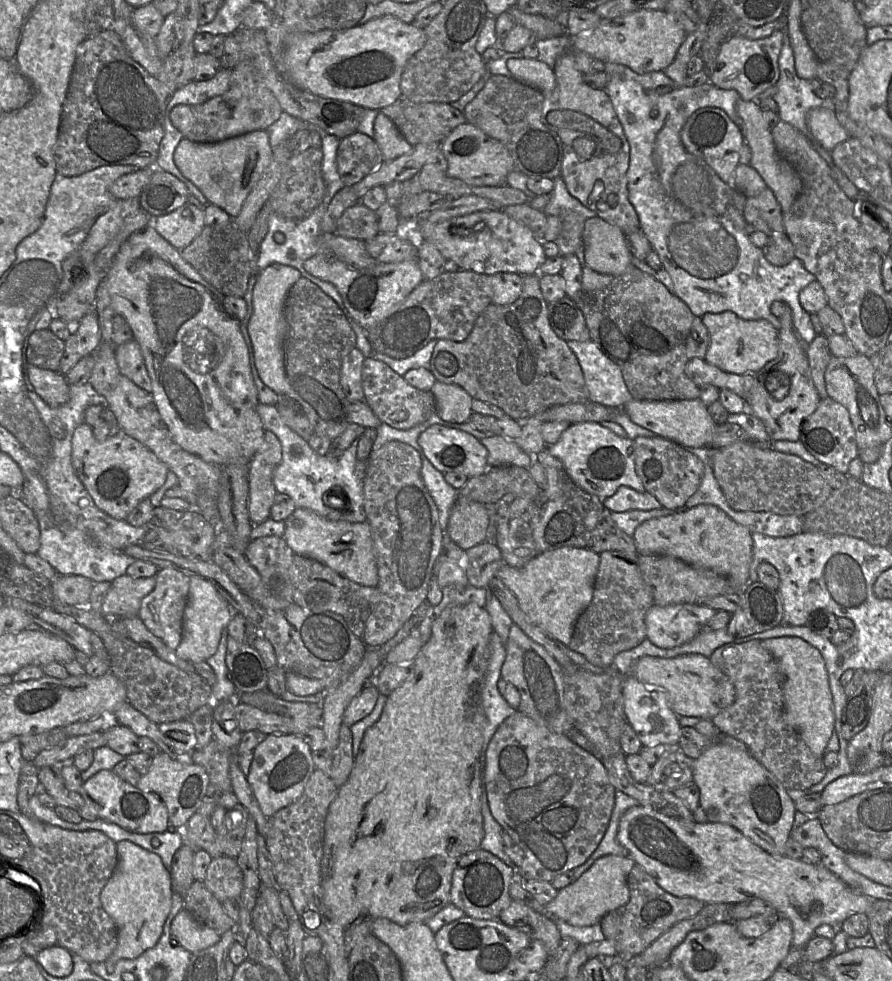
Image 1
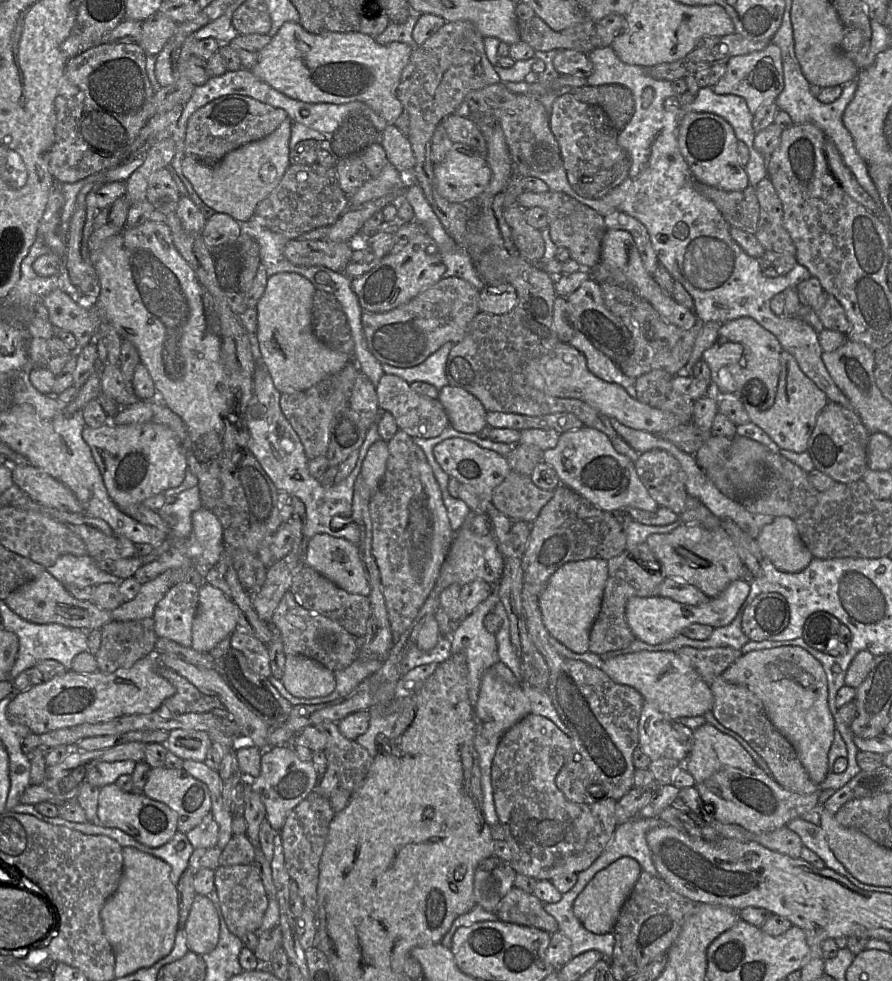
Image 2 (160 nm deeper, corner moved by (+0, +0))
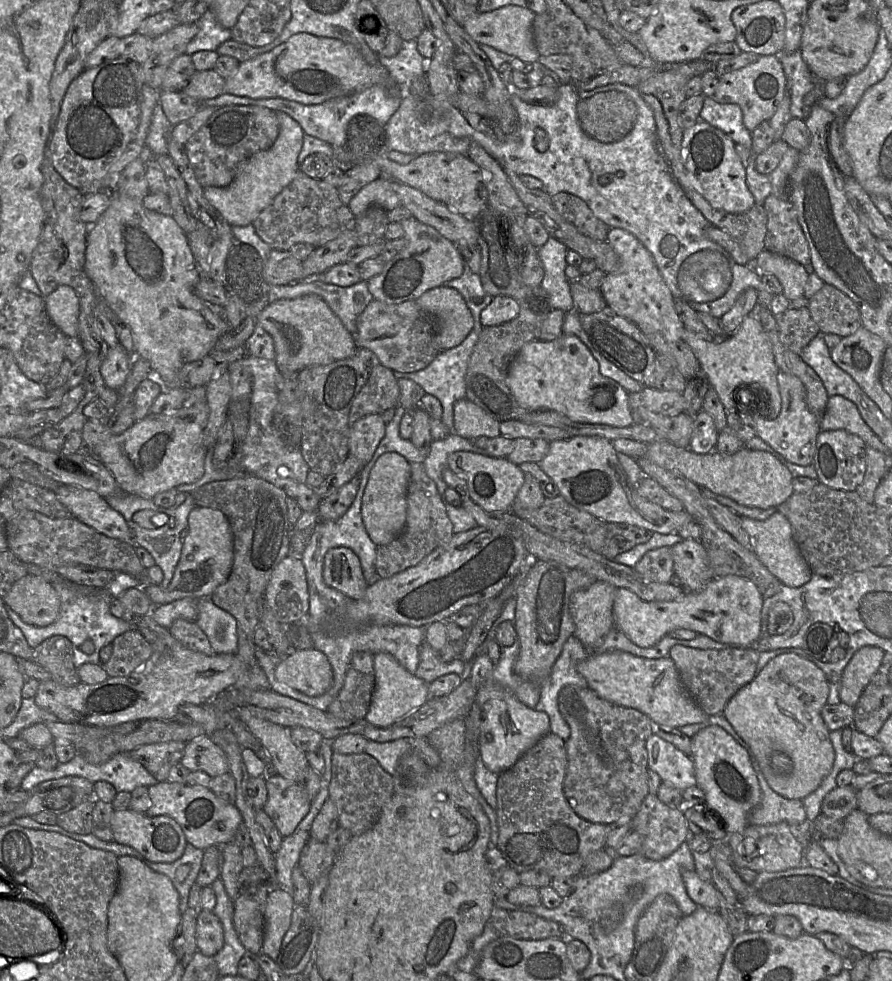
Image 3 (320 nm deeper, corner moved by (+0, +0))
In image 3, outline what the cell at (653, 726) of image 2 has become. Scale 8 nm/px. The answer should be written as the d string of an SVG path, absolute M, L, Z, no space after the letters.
M653 733L646 741L648 768L659 774L662 781L680 791L697 785L694 763L672 743Z

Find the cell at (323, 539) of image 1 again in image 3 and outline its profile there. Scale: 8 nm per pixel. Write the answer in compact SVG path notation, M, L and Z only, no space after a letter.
M349 548L328 550L324 558L325 583L352 600L361 599L368 586L358 556Z

